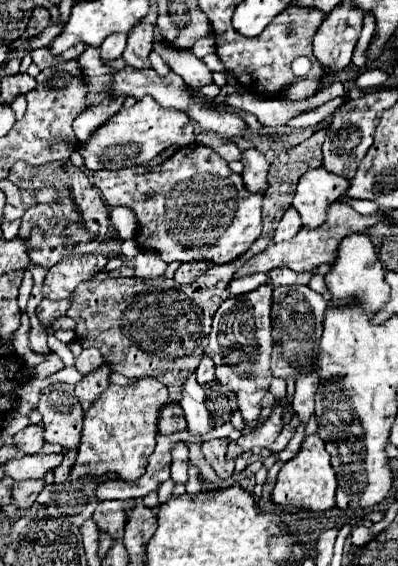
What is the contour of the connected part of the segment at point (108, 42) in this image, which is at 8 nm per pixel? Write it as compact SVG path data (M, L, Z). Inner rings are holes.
M113 34L113 36L105 38L105 42L101 44L101 58L103 58L103 62L121 58L121 54L125 50L125 44L127 44L127 36L125 34Z

